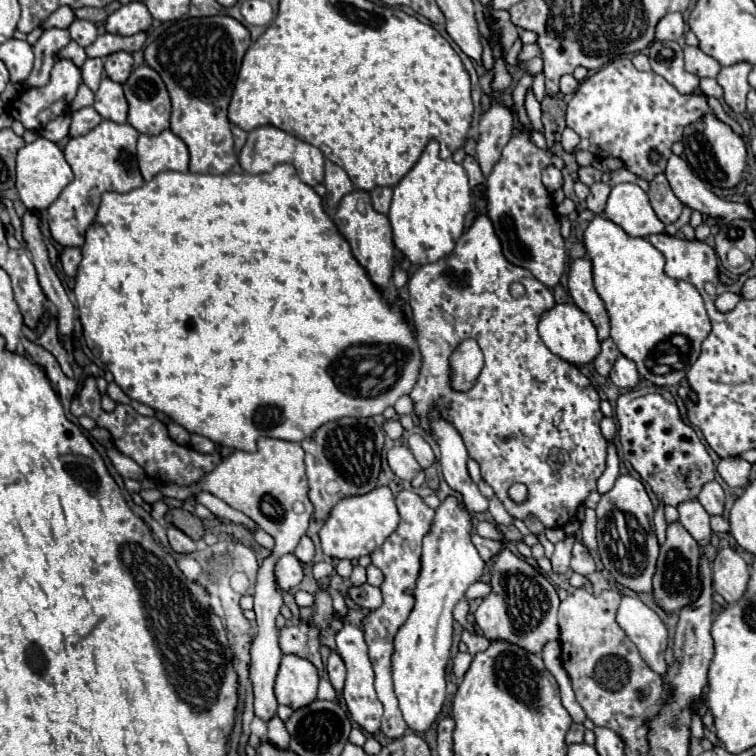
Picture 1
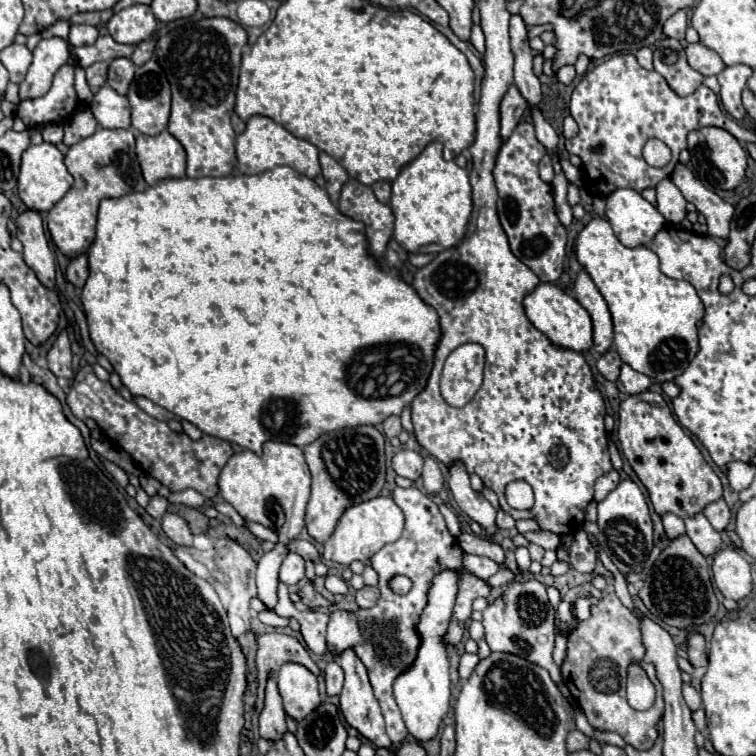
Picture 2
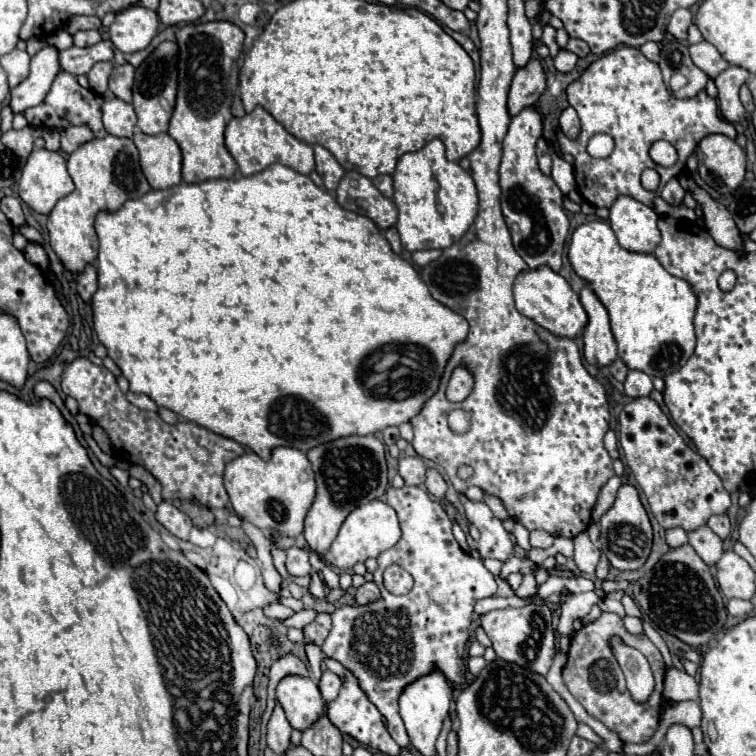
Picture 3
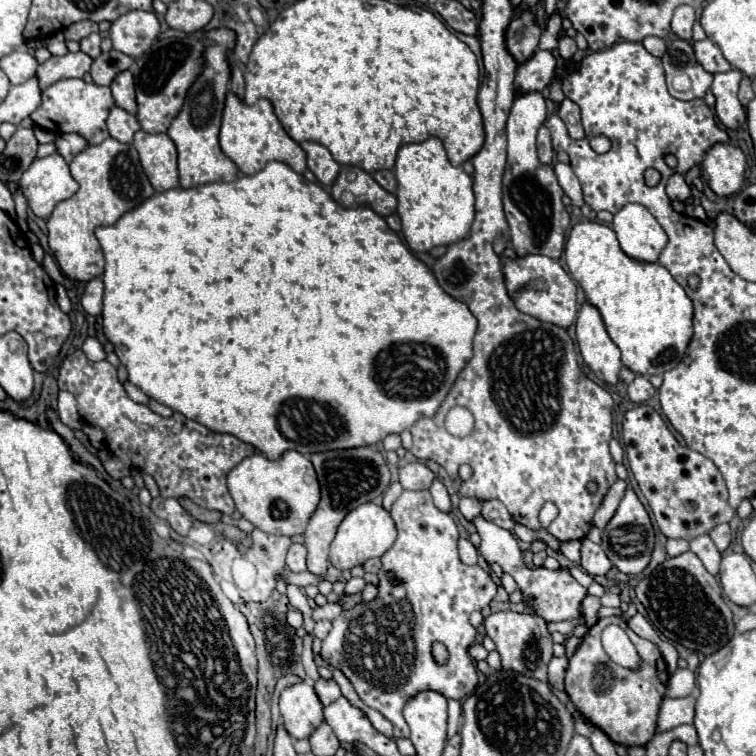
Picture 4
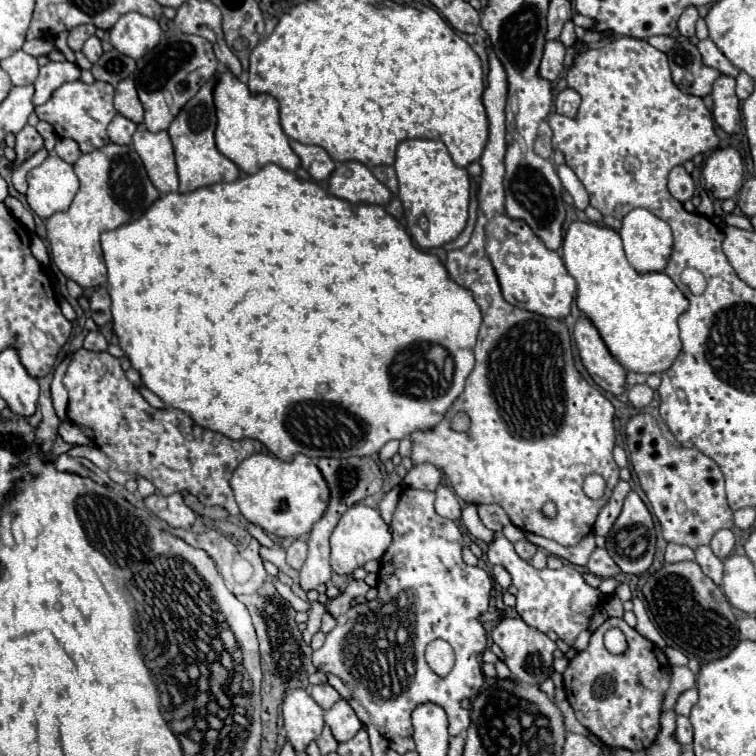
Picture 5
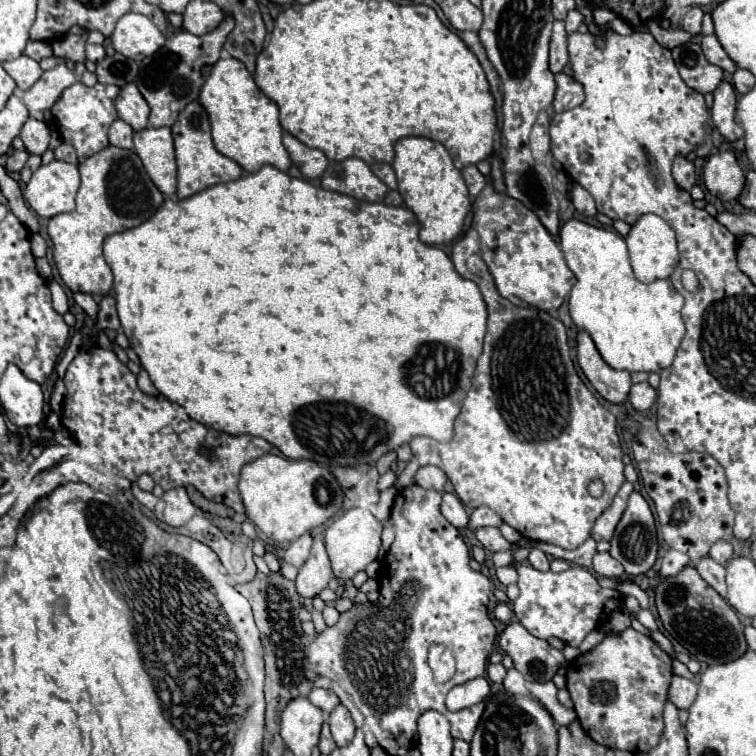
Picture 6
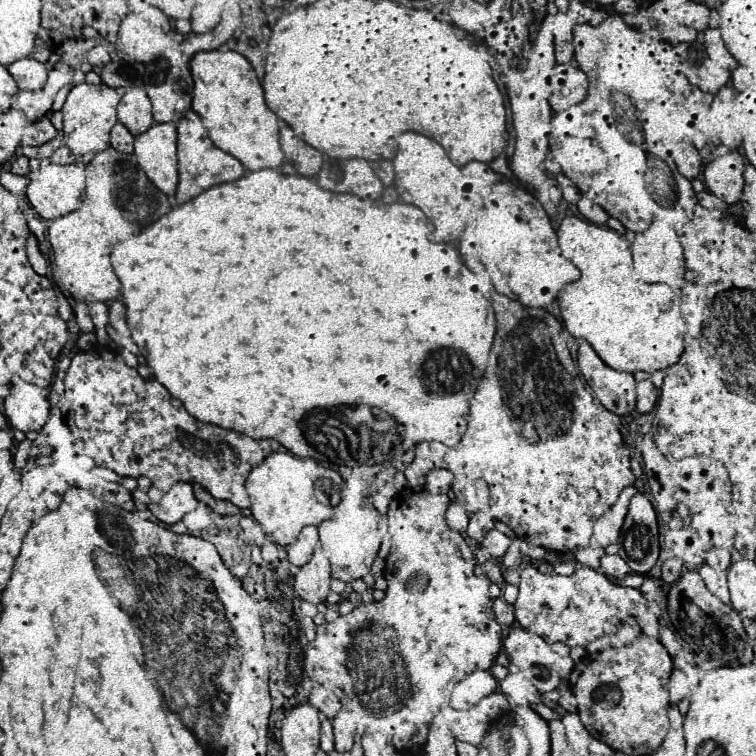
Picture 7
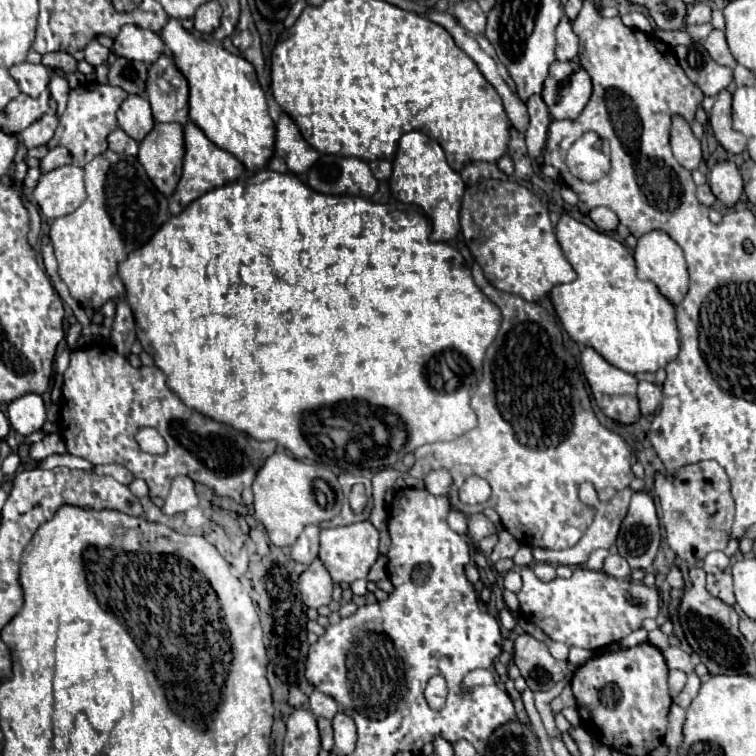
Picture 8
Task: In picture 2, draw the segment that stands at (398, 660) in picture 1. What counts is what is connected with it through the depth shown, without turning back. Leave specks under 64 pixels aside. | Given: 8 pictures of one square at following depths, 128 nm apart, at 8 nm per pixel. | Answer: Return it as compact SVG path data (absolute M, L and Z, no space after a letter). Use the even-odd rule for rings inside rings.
M462 552L462 566L458 570L446 568L444 572L438 572L432 578L430 590L428 590L428 604L416 624L416 632L420 636L420 648L414 658L414 662L404 670L396 680L394 680L394 698L396 704L402 712L404 724L408 732L418 740L426 742L436 736L442 718L448 712L448 702L450 702L450 676L448 676L448 644L444 640L448 632L448 624L452 620L452 610L456 602L456 592L458 592L458 582L460 576L468 572L472 576L480 576L482 580L494 576L498 572L498 564L492 562L490 558L480 558L472 556L468 552Z

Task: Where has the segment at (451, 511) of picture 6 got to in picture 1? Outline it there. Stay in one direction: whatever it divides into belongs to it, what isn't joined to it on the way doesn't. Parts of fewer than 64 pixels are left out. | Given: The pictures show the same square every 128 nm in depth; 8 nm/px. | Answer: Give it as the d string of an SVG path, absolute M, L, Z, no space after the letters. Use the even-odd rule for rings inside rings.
M410 434L406 440L406 446L410 448L410 452L414 454L414 458L418 460L418 464L422 468L428 468L434 462L434 452L432 452L430 444L420 434Z

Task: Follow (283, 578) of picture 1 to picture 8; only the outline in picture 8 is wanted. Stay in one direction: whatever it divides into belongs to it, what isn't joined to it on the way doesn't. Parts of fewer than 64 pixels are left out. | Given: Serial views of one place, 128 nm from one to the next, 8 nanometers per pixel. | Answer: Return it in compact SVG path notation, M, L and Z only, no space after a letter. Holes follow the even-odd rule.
M306 526L300 538L294 542L290 556L296 562L302 562L308 566L318 556L318 534L320 534L318 526Z

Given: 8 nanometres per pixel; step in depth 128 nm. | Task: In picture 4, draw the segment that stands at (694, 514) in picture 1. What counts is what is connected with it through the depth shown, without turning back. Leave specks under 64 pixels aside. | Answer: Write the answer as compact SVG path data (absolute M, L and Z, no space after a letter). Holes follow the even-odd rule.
M708 534L704 536L696 536L696 540L690 540L690 550L702 560L702 564L706 566L706 570L710 574L718 574L718 564L720 564L720 552L716 548L716 544L712 544L712 538Z

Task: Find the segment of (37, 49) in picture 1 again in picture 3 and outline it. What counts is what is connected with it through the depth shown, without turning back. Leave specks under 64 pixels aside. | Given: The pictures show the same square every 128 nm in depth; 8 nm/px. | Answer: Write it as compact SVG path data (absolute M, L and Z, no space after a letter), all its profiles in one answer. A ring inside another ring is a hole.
M44 46L38 54L32 56L30 62L30 74L24 82L20 82L16 88L12 88L10 96L10 106L14 114L38 106L44 96L48 94L52 80L60 72L60 62L58 62L58 48L56 46Z

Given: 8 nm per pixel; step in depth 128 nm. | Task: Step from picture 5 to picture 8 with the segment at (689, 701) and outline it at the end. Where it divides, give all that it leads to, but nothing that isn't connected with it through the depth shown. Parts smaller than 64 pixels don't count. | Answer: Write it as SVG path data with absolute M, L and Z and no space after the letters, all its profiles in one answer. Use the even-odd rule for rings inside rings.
M670 670L670 678L668 678L668 686L670 686L670 696L676 698L680 694L680 690L686 684L686 674L682 670Z

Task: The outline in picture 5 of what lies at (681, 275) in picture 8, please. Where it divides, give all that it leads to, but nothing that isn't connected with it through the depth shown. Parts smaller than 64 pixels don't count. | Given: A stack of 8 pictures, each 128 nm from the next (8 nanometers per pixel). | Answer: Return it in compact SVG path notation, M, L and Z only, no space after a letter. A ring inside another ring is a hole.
M634 208L622 218L620 238L628 262L638 272L662 272L672 252L670 226L646 208Z

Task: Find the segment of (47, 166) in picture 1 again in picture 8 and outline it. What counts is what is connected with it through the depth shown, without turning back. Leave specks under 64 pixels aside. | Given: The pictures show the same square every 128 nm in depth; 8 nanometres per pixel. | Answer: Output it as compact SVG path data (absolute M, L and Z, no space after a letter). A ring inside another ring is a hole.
M68 164L46 172L40 176L32 196L46 218L66 216L86 200L84 170Z

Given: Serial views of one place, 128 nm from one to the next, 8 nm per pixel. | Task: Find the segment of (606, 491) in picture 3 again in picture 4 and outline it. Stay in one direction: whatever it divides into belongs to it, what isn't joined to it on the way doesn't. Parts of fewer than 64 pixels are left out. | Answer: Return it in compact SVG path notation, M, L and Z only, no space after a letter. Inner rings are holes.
M616 480L616 482L610 486L610 490L606 492L606 496L604 496L600 508L598 508L596 514L594 514L594 526L598 526L598 528L602 530L602 528L608 524L608 520L614 516L614 512L616 512L616 508L618 508L620 500L622 500L622 496L624 496L624 490L626 490L626 482L624 482L624 480Z

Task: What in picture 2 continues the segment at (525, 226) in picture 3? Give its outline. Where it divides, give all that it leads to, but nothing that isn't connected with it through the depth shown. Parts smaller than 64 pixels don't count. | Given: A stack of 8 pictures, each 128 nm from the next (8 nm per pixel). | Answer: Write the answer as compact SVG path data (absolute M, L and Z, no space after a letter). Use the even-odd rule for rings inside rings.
M520 122L512 136L502 144L492 176L498 188L500 224L508 236L512 254L542 282L558 282L566 258L566 228L556 216L552 186L538 176L538 162L544 154L544 146L536 140L534 126Z

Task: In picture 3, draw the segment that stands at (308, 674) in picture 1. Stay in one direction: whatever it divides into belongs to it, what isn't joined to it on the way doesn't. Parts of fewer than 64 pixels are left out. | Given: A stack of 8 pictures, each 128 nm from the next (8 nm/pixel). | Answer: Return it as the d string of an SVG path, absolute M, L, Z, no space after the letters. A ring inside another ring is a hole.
M284 676L278 684L276 698L286 712L292 728L306 730L324 712L324 700L318 686L304 676Z

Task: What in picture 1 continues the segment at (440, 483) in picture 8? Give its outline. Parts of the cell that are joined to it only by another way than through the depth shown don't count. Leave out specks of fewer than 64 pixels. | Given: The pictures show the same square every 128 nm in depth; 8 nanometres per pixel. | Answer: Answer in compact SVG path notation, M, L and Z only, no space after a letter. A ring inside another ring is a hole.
M396 444L394 448L388 450L388 466L398 478L408 480L408 482L422 470L416 458L412 456L412 452L404 444Z

